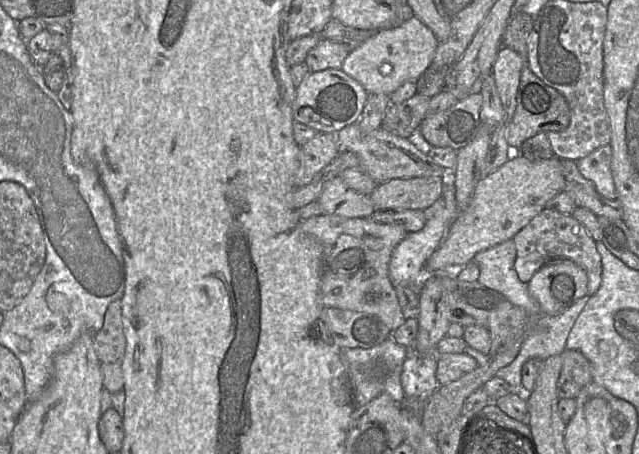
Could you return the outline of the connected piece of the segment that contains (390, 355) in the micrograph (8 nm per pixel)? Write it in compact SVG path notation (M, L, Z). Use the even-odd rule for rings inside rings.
M388 337L384 342L372 348L342 350L342 361L355 394L356 407L369 403L382 392L388 393L397 403L402 403L405 400L401 373L408 354L409 349L397 343L393 337Z

